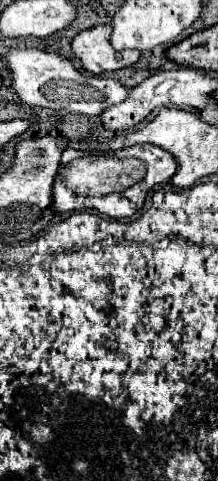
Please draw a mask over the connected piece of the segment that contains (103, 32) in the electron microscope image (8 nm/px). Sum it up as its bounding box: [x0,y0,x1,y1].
[71,25,139,75]

